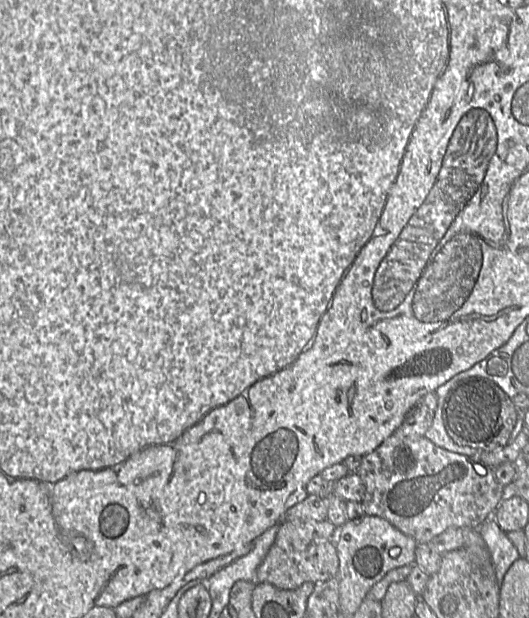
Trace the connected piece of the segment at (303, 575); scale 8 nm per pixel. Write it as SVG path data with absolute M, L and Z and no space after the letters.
M317 541L306 550L284 549L273 544L257 569L257 582L269 583L283 590L295 590L306 582L325 582L337 577L339 558L334 543Z

